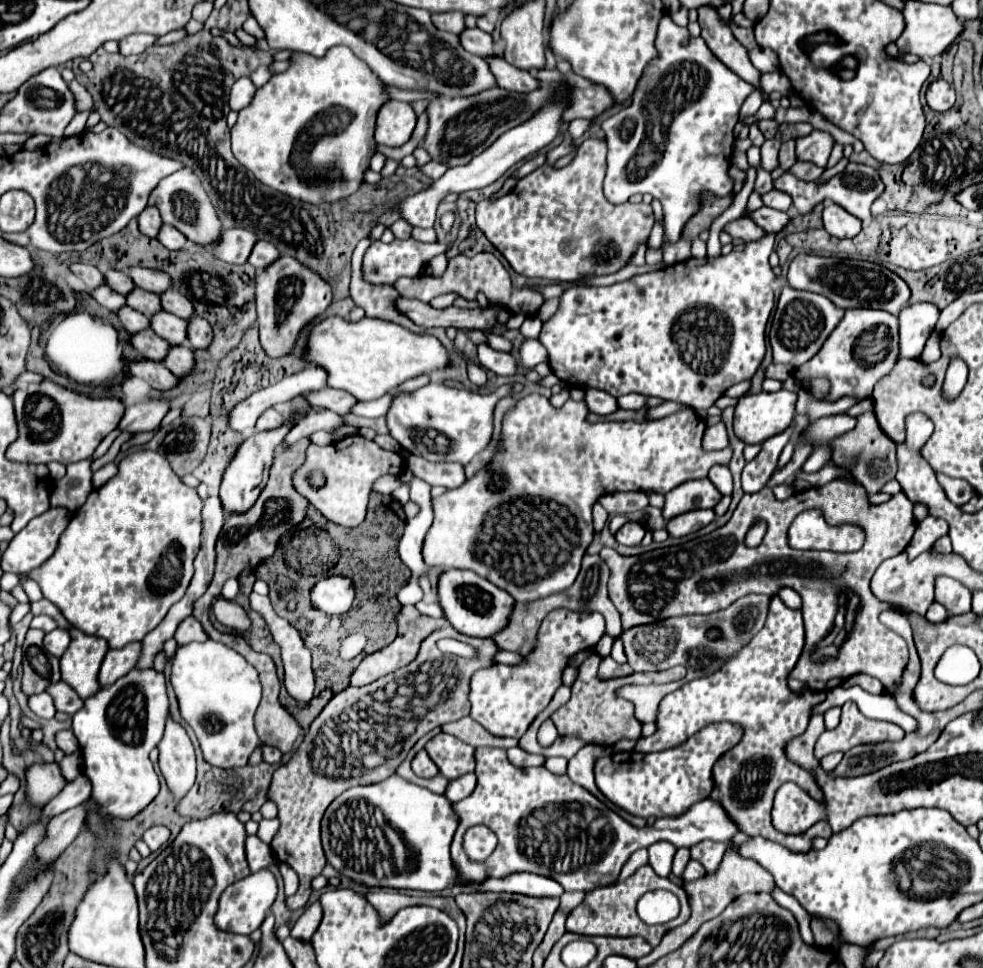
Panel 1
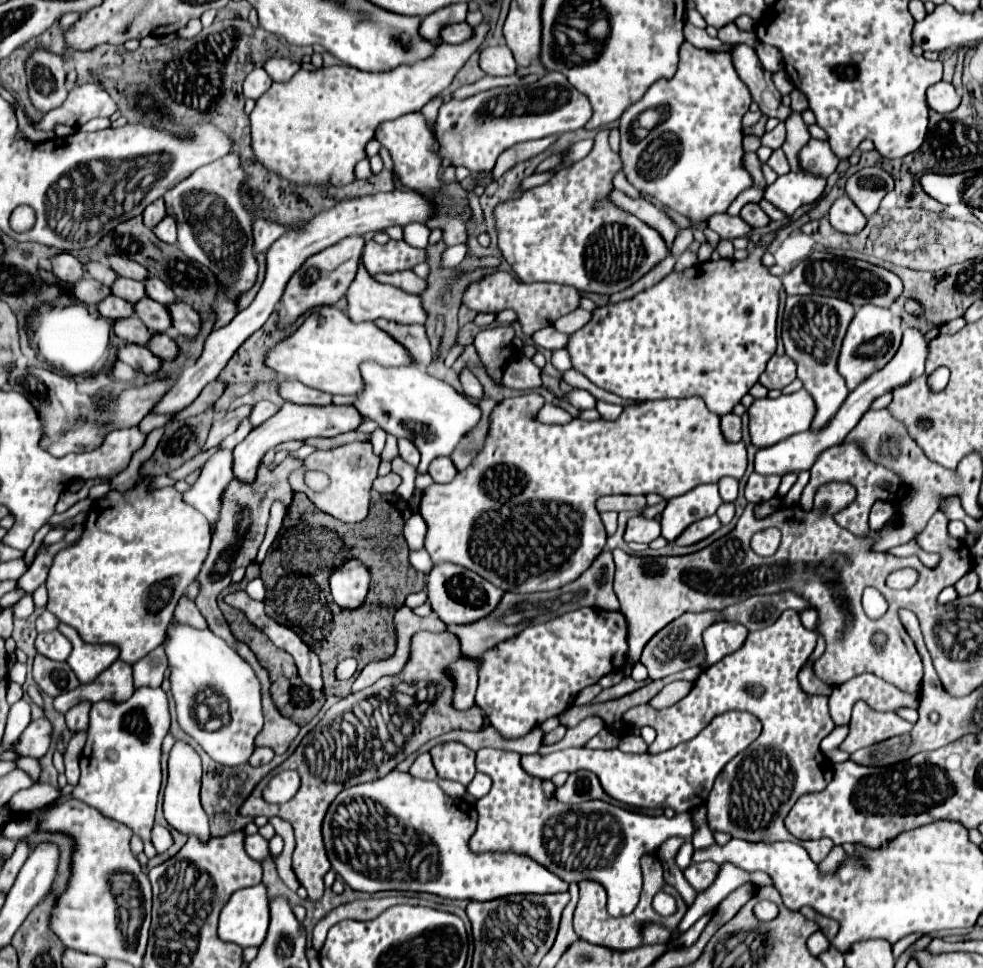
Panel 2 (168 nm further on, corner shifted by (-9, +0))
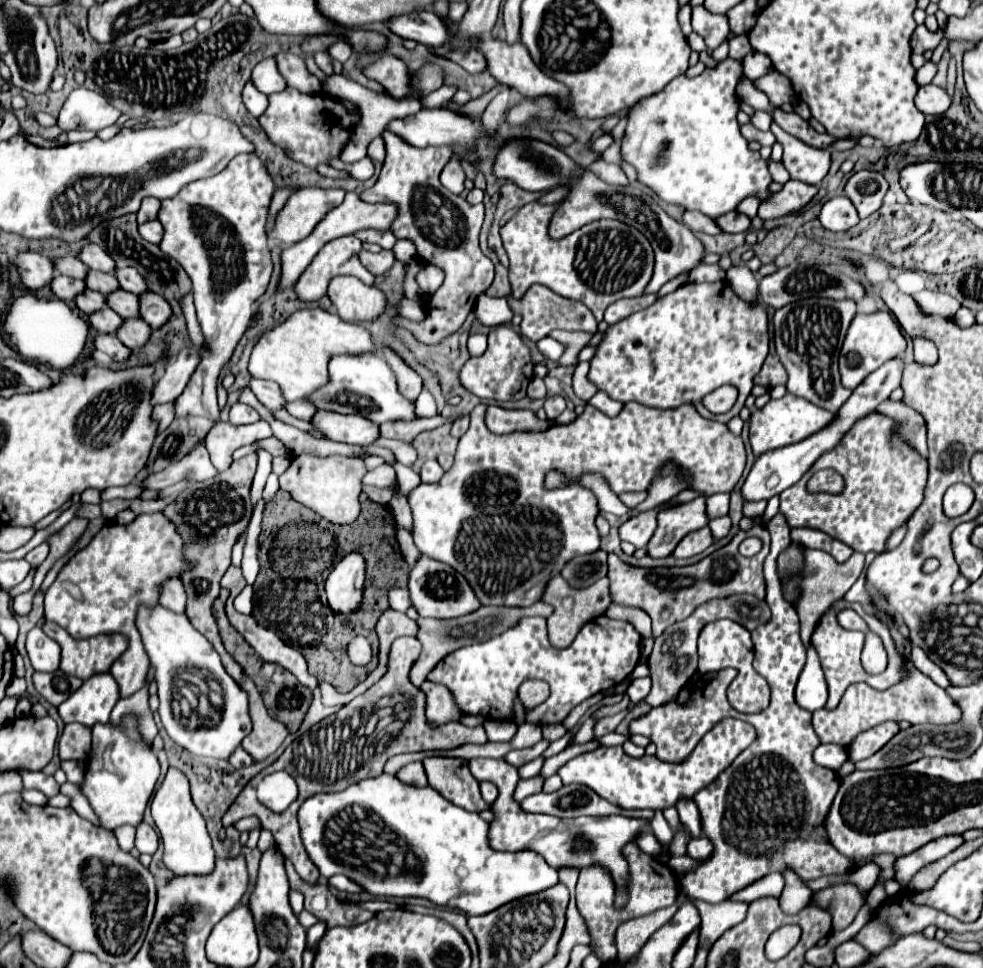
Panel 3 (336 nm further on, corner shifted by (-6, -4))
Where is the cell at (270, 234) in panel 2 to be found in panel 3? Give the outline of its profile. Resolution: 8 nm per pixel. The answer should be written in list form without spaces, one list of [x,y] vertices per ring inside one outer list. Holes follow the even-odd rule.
[[[303,187],[291,195],[283,211],[277,215],[273,229],[269,229],[271,239],[279,239],[285,247],[295,245],[311,235],[311,229],[337,205],[343,203],[343,189],[321,189]]]

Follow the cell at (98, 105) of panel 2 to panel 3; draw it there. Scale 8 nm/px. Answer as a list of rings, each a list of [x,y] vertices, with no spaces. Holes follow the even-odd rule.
[[[77,87],[65,101],[57,125],[63,131],[71,131],[71,129],[99,131],[103,127],[115,125],[119,115],[121,111],[115,109],[101,93],[89,91],[85,87]]]

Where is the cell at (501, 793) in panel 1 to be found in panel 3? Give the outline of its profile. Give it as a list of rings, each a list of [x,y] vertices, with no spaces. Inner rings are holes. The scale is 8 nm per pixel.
[[[471,759],[469,769],[477,781],[491,781],[499,789],[499,797],[493,803],[493,813],[497,815],[495,823],[489,829],[489,845],[497,851],[523,851],[531,849],[545,857],[545,861],[559,869],[559,867],[589,867],[593,863],[603,865],[611,871],[617,883],[617,905],[627,901],[625,895],[625,881],[627,881],[627,861],[621,855],[625,843],[633,841],[647,821],[643,819],[629,819],[621,815],[611,817],[577,817],[577,819],[559,819],[551,815],[533,815],[525,813],[517,801],[513,801],[513,791],[517,787],[519,775],[517,767],[509,765],[505,759]]]

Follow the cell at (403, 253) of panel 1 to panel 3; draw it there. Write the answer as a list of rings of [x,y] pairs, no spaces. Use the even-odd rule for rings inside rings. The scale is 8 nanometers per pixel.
[[[361,251],[361,253],[359,253],[359,261],[361,261],[361,265],[363,265],[369,273],[373,273],[375,277],[383,275],[383,273],[395,263],[391,251],[379,251],[379,253]]]

